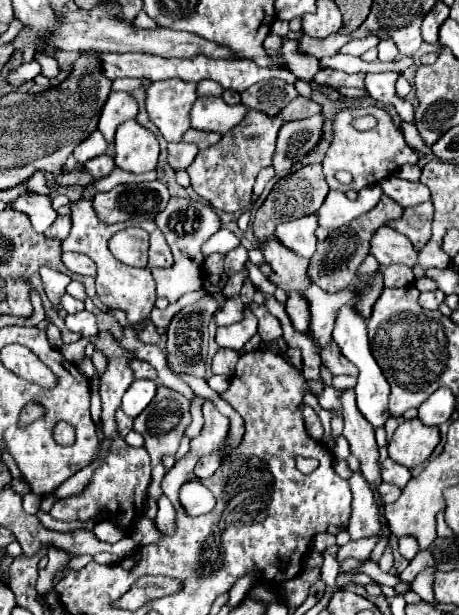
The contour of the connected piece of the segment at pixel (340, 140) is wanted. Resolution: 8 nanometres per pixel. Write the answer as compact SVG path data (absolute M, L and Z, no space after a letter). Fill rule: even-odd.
M348 107L348 109L342 109L338 115L336 115L336 125L334 125L334 141L324 157L324 175L326 175L326 183L330 185L330 189L338 189L338 191L348 191L348 189L364 189L368 185L376 185L380 179L392 175L394 171L398 171L404 163L418 163L418 153L408 147L408 143L404 141L404 135L402 131L394 125L392 117L380 109L380 107ZM362 115L372 115L376 117L378 125L370 131L358 131L352 127L352 121L356 117L362 117ZM340 171L348 171L352 175L352 183L350 185L344 185L336 179L336 173Z

